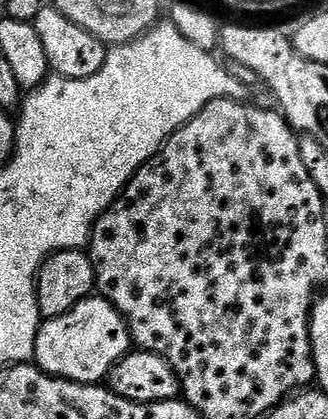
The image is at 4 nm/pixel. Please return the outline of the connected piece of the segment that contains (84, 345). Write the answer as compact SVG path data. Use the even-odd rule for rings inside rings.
M92 296L69 308L69 312L48 318L40 325L35 337L33 362L43 373L54 378L99 384L132 346L127 321L116 312L115 305L102 296Z

